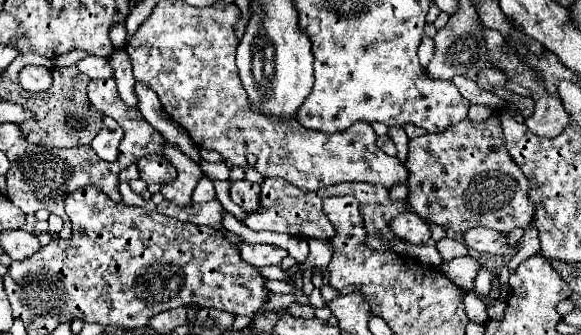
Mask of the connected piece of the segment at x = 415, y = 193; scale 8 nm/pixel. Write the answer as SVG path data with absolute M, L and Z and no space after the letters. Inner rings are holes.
M498 114L484 122L466 118L444 132L412 138L404 166L408 170L406 200L420 218L444 230L464 234L470 228L484 226L508 234L518 226L528 228L534 218L530 182L506 154Z

